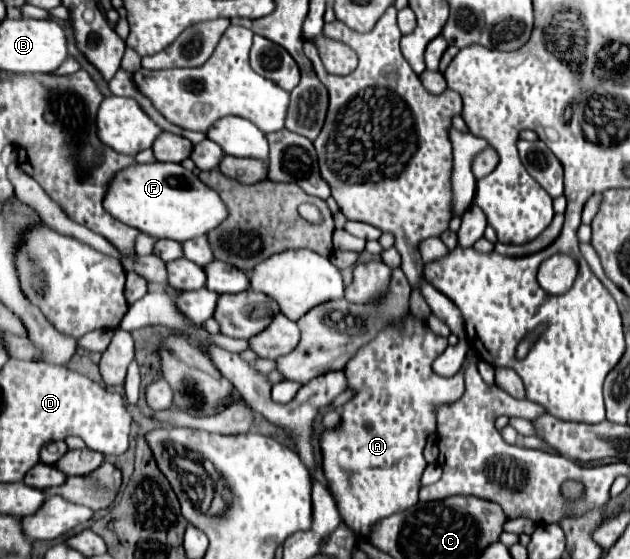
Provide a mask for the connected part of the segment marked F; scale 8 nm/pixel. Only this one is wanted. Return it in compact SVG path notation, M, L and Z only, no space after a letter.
M149 163L133 165L115 175L111 189L107 191L107 201L103 207L119 221L141 229L155 239L187 241L207 235L219 227L227 217L227 205L221 201L219 193L207 187L193 171L187 171L179 163Z

